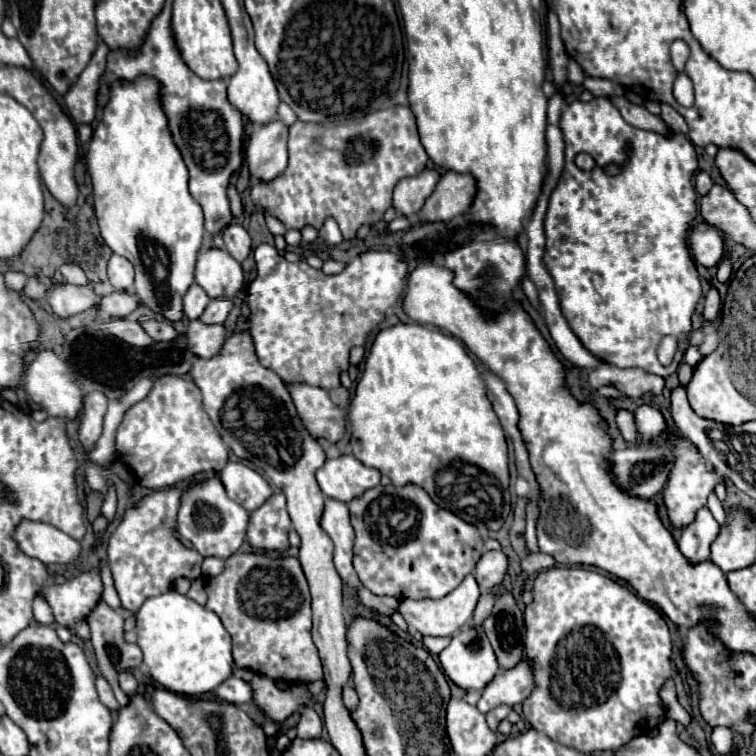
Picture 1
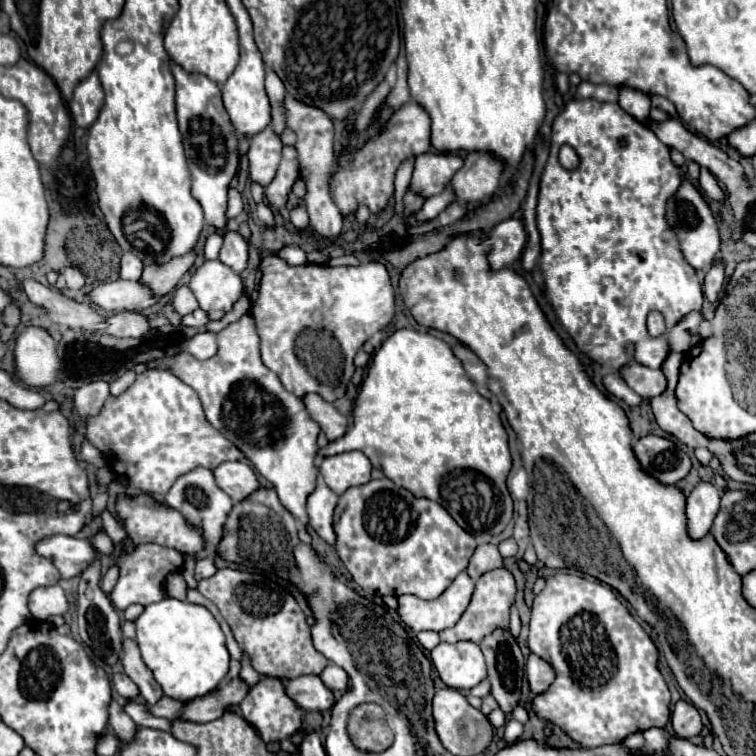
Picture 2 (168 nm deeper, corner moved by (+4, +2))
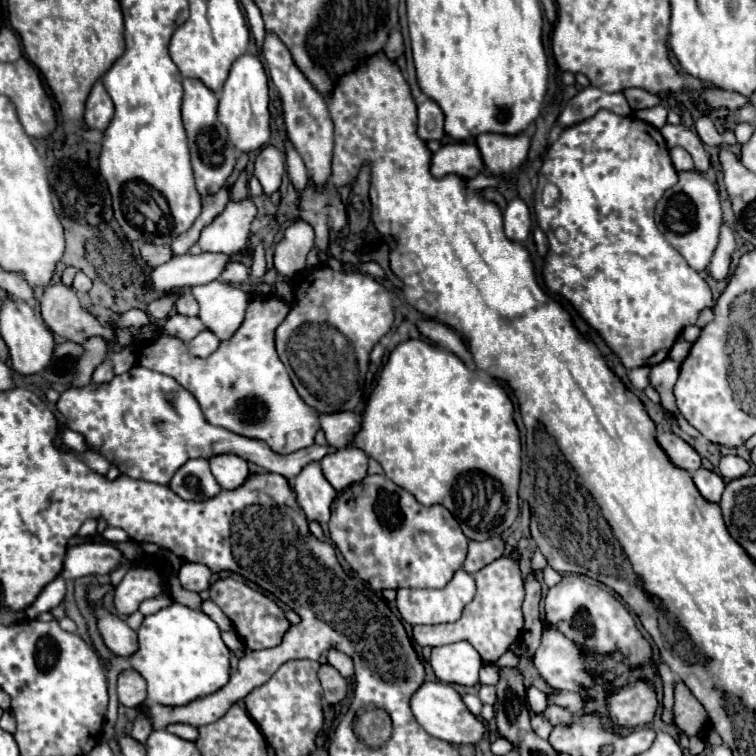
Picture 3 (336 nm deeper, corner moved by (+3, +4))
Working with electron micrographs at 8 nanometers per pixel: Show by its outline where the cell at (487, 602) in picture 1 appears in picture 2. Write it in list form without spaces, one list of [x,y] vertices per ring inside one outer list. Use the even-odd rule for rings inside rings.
[[[497,568],[497,570],[491,570],[491,572],[483,574],[475,584],[475,592],[473,592],[471,604],[467,606],[465,614],[461,616],[461,620],[453,628],[447,628],[447,630],[439,632],[441,640],[443,642],[459,642],[459,640],[481,642],[481,638],[485,634],[493,632],[497,626],[507,628],[509,626],[509,606],[513,604],[515,590],[517,590],[515,580],[505,568]]]

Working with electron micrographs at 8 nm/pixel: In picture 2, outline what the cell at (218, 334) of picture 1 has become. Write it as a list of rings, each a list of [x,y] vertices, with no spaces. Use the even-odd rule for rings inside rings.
[[[199,332],[187,340],[187,352],[199,360],[207,360],[217,352],[217,336],[213,332]]]

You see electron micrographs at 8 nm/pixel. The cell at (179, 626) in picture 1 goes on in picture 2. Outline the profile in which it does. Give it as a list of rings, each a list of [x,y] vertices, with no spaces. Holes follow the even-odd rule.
[[[163,598],[161,602],[145,606],[143,614],[135,620],[135,626],[137,626],[137,644],[141,650],[143,662],[153,672],[165,696],[171,696],[177,700],[191,700],[191,698],[203,696],[211,692],[229,672],[229,652],[225,646],[225,636],[217,620],[211,616],[211,612],[205,606],[191,604],[187,600],[177,600],[177,598]]]

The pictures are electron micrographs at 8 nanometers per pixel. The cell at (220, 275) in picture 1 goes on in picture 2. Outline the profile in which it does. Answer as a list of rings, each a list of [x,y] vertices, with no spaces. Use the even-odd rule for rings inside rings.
[[[205,260],[193,270],[189,288],[211,320],[223,318],[243,292],[241,276],[219,260]]]

